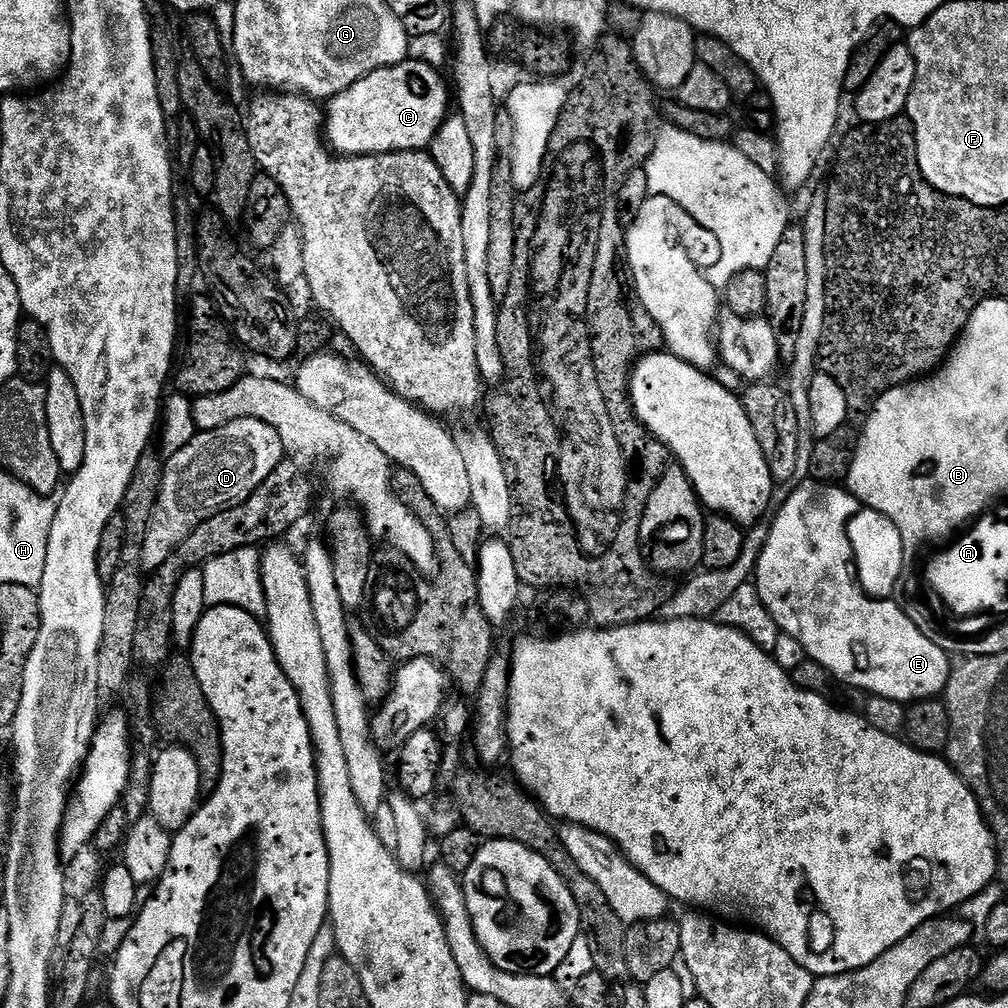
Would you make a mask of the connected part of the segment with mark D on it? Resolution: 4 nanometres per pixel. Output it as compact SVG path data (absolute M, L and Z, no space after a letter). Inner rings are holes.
M254 417L242 418L229 424L223 424L209 432L197 431L189 444L178 449L174 455L167 457L163 465L164 480L160 487L160 497L142 544L141 569L161 569L165 561L172 556L173 550L181 545L190 534L222 508L230 508L233 504L246 502L254 490L258 490L266 482L266 478L277 475L280 459L286 451L285 441L266 421L255 420Z

